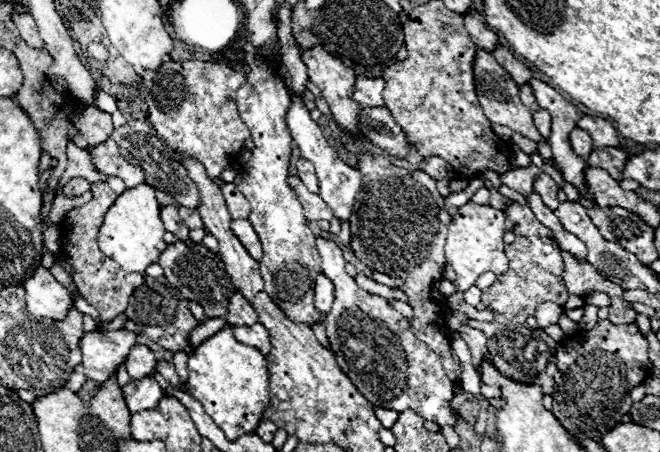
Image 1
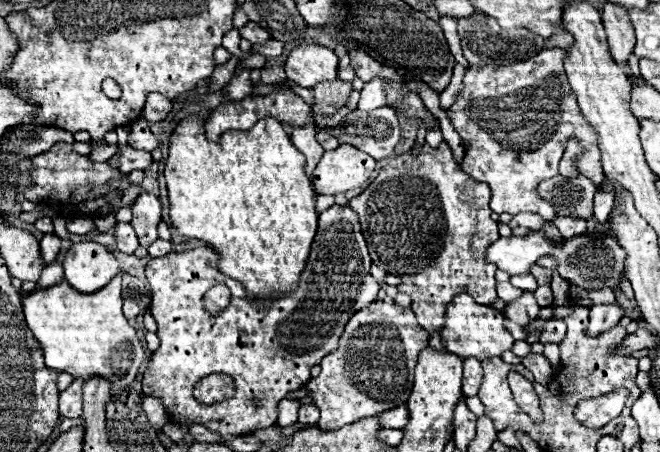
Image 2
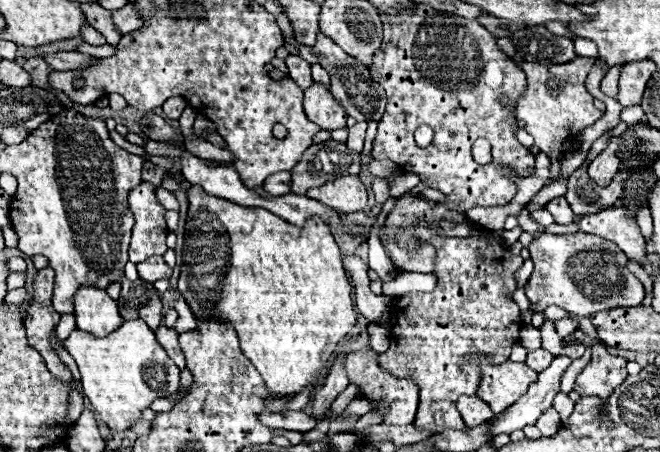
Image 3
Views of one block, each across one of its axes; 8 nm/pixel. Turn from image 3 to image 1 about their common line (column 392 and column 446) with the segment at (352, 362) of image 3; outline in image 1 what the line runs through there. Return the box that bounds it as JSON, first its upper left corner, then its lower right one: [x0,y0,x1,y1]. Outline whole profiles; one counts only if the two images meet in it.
[316,236,460,428]

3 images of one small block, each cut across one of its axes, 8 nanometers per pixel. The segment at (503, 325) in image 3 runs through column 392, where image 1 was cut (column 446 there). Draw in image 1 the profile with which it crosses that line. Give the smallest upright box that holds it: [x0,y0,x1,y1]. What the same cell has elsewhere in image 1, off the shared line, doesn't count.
[350,154,462,384]

